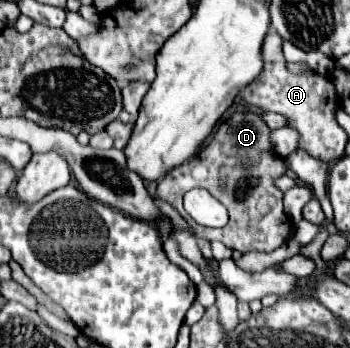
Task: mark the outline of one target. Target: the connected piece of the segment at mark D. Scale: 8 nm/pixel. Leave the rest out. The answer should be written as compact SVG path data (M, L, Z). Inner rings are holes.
M233 112L223 120L211 142L189 162L171 170L157 184L157 198L171 204L191 226L197 238L219 240L239 252L273 252L293 236L293 220L283 210L283 192L275 186L279 176L287 174L285 160L271 146L271 128L255 112ZM191 188L207 188L227 210L229 222L223 228L199 226L183 208L183 194Z

